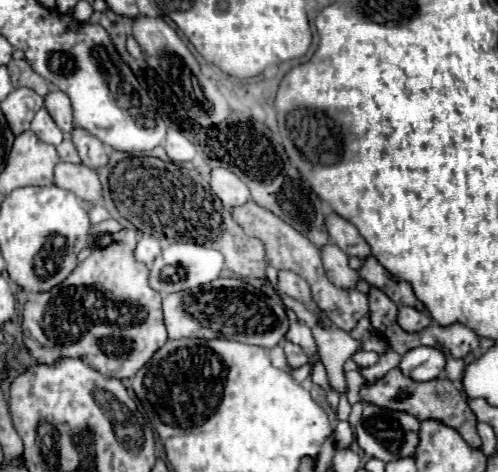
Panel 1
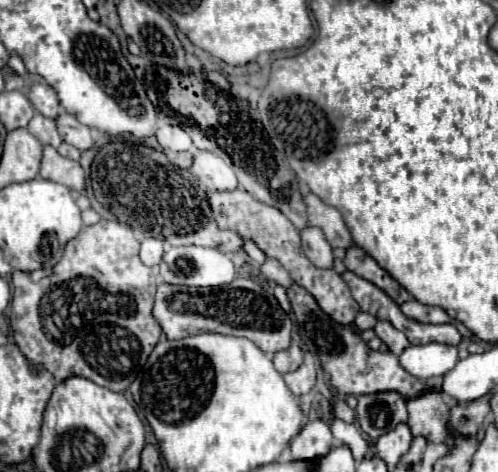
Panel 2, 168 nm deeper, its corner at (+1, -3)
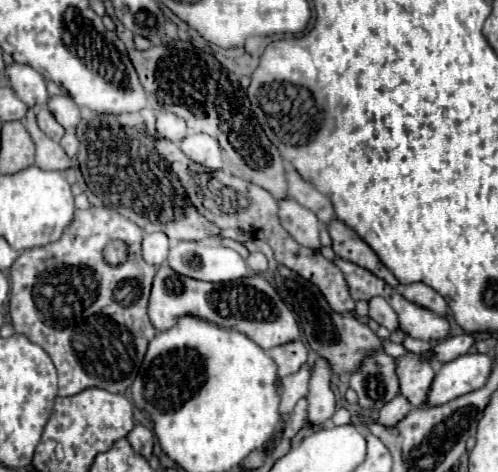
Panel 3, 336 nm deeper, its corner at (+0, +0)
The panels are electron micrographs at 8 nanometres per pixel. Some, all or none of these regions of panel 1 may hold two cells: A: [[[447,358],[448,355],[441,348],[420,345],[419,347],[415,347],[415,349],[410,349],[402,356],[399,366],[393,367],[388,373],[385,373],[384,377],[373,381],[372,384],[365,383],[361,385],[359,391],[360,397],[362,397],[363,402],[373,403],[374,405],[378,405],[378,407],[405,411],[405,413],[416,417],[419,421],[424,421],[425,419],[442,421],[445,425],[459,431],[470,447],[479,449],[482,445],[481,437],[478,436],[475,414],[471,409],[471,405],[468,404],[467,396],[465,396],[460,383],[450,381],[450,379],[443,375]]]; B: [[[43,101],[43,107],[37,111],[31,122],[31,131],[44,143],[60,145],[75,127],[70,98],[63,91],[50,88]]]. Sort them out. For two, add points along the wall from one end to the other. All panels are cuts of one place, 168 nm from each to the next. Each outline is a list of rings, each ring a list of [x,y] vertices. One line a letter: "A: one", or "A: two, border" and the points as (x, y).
A: two, border (399, 366), (403, 374), (418, 381), (429, 380), (442, 374)
B: two, border (43, 107), (47, 110), (55, 124), (66, 134)

